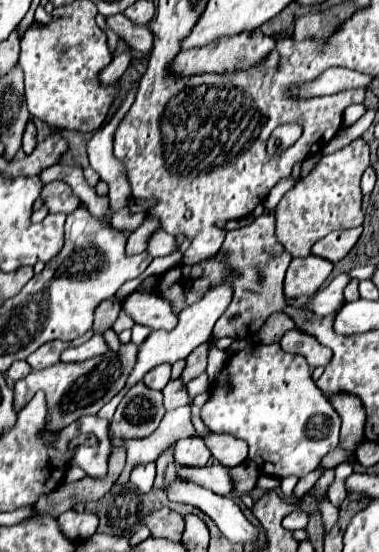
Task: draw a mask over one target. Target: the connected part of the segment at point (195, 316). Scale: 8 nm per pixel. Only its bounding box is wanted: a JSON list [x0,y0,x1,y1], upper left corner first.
[97,283,231,421]

